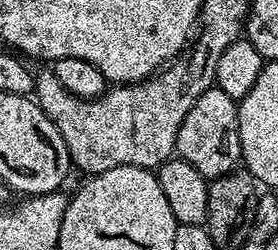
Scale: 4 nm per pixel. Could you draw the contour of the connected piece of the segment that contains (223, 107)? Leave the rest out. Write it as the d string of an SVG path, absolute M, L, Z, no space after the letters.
M210 88L202 91L194 99L182 127L178 127L176 153L179 160L190 163L206 179L221 177L227 173L237 172L241 164L240 140L238 139L238 102L230 99L226 91Z

